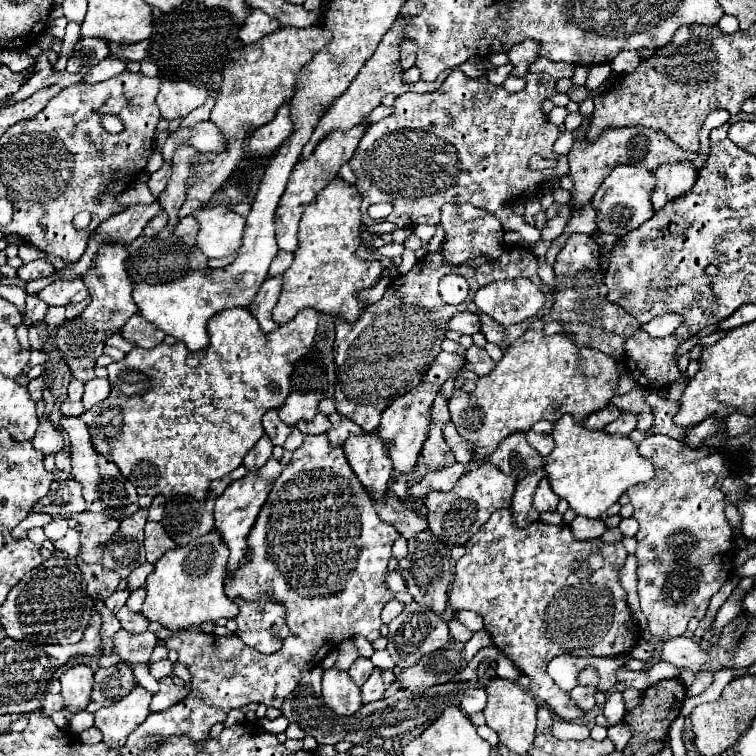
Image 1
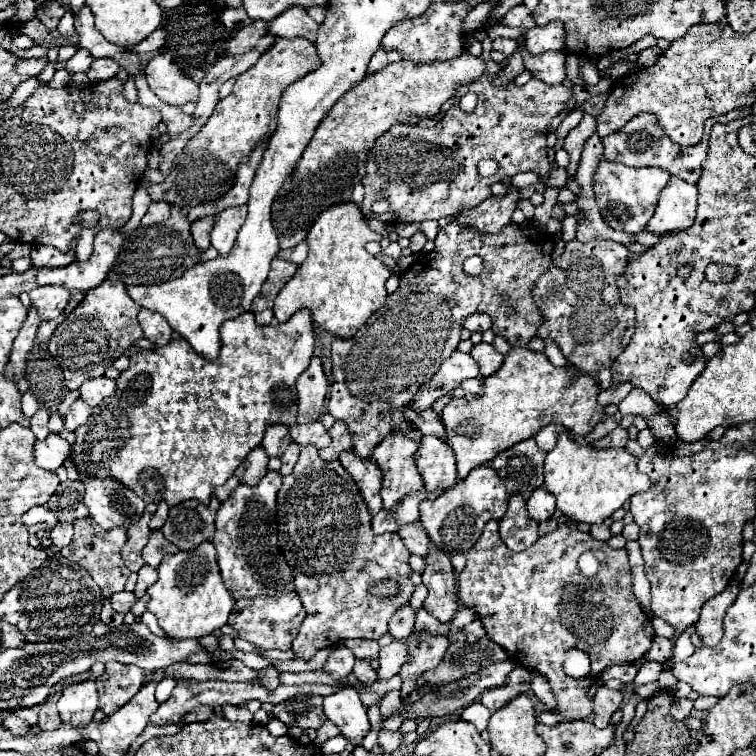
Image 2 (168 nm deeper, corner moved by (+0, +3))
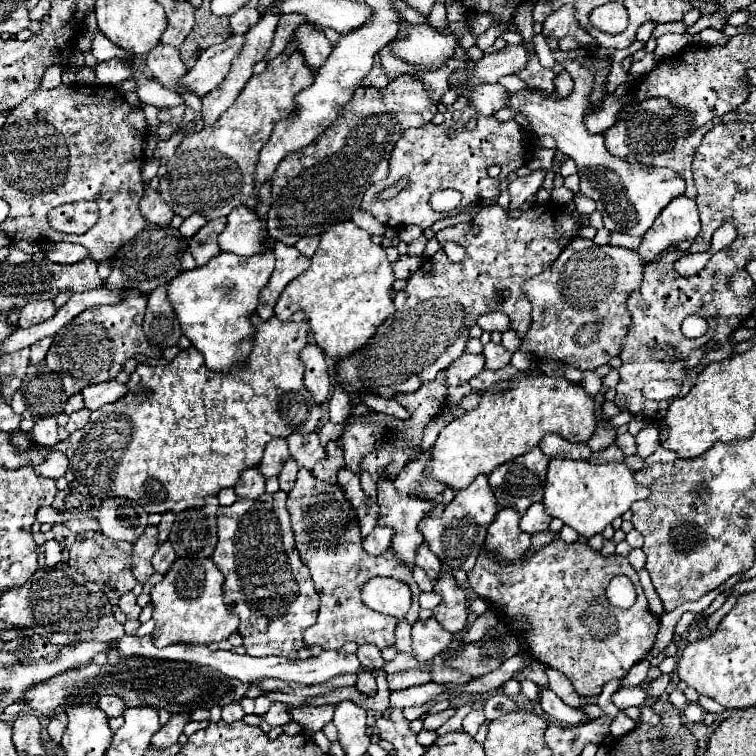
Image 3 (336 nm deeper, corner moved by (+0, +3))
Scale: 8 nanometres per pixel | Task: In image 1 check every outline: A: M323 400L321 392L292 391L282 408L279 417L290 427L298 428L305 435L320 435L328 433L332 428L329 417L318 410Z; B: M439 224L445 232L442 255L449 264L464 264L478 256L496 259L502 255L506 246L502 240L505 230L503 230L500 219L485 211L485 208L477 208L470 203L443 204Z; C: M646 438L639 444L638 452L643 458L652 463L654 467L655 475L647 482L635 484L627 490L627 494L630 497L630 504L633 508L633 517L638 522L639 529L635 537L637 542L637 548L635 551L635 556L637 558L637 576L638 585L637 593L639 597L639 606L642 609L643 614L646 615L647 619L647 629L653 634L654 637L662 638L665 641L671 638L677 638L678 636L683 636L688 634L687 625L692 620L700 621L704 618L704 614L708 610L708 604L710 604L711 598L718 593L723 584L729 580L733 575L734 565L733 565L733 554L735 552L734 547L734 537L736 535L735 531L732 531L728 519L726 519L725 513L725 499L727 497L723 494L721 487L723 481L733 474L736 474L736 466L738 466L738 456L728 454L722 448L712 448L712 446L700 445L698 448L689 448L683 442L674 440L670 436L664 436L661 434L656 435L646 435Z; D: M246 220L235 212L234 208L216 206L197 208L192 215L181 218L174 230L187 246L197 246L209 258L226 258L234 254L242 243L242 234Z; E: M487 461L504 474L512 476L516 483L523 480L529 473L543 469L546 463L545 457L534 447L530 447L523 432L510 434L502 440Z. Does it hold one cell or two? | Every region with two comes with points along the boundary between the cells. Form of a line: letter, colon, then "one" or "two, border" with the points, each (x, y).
A: two, border (318, 410), (313, 418), (310, 420), (299, 420), (295, 426)
B: one
C: one
D: two, border (191, 216), (199, 226), (195, 238), (196, 245)
E: one

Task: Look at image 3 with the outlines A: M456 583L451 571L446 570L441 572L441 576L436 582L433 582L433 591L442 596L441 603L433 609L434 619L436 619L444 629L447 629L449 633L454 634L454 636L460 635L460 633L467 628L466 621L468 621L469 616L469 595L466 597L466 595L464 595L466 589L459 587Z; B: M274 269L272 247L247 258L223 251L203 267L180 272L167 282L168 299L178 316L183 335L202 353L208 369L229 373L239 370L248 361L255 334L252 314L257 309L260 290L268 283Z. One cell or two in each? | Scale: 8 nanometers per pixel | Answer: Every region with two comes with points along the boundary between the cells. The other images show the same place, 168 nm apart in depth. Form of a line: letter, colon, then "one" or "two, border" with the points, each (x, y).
A: one
B: one

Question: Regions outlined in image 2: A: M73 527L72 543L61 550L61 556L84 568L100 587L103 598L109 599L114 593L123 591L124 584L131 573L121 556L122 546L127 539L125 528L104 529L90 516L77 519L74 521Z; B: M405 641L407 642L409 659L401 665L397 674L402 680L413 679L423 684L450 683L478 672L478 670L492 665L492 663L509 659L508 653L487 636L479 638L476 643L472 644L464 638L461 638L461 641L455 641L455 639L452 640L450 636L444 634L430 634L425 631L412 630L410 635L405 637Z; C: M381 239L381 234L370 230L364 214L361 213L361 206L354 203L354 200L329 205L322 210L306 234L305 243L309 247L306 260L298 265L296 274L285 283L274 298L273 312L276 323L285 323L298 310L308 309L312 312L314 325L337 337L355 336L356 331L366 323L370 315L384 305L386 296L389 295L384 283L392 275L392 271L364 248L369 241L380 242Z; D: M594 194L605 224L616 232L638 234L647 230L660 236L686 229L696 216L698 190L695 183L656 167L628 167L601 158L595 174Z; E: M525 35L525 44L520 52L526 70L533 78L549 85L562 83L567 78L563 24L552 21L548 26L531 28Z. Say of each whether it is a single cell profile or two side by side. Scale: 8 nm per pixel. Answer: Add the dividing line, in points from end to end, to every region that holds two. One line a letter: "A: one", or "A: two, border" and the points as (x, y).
A: one
B: two, border (452, 640), (438, 664), (426, 670), (420, 676), (420, 680)
C: one
D: two, border (671, 176), (658, 193), (654, 210), (646, 223), (646, 229)
E: two, border (524, 45), (524, 48), (532, 54), (550, 49), (562, 50)

